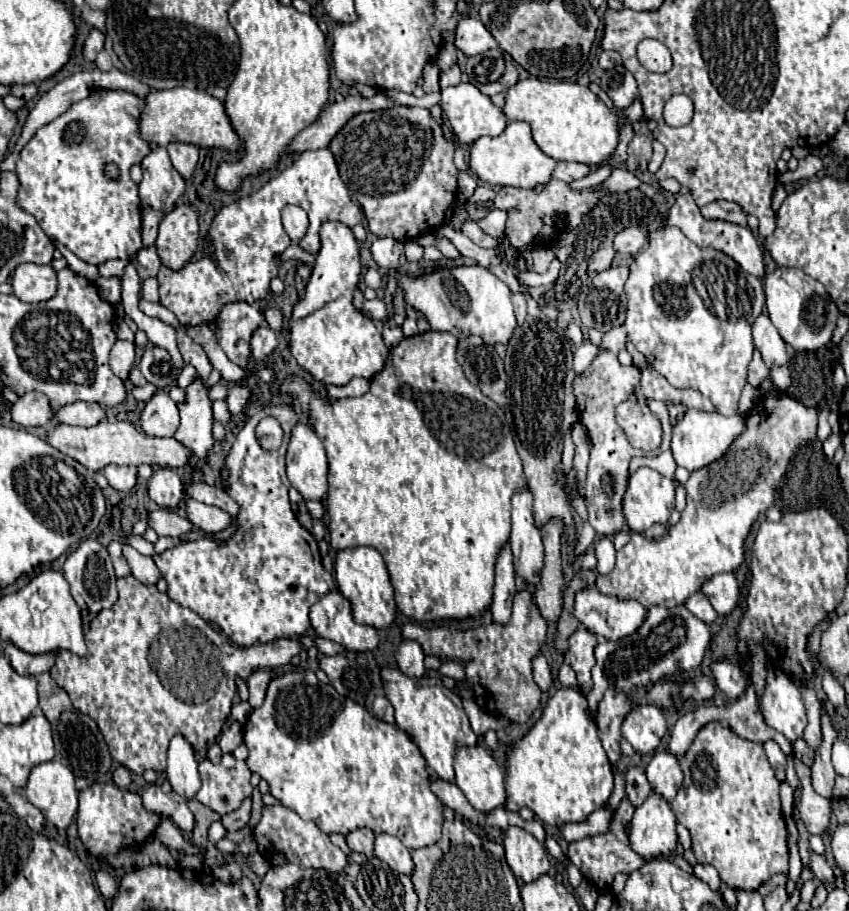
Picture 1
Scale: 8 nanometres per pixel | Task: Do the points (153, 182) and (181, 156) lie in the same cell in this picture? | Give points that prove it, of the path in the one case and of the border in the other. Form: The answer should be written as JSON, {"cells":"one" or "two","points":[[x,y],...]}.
{"cells":"two","points":[[167,146],[174,167],[187,180]]}

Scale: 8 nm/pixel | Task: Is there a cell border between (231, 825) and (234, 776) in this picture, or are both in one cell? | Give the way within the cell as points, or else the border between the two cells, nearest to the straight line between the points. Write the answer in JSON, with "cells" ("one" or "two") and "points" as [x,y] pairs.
{"cells":"two","points":[[221,816],[238,808],[239,804],[246,797],[251,798]]}

